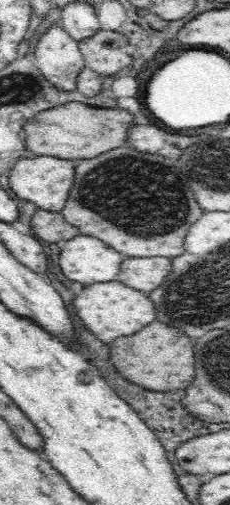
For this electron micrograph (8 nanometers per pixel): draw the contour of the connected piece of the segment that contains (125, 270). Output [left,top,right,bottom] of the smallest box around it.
[117,256,172,293]

